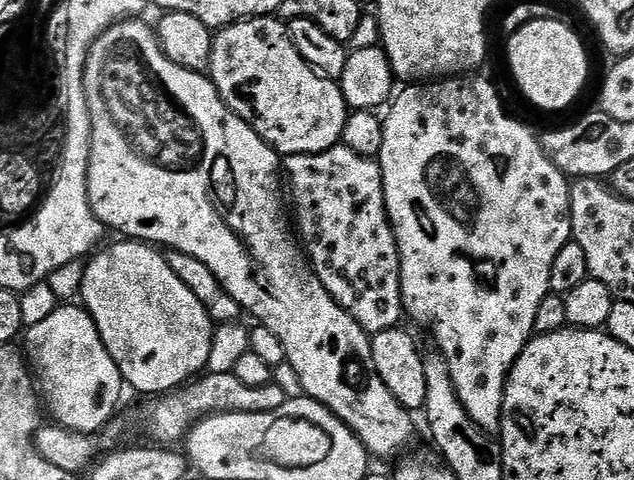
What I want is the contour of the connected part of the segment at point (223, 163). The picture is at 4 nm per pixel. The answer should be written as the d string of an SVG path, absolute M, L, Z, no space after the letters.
M123 20L115 22L113 26L105 27L102 33L93 39L94 43L91 44L90 50L88 46L84 54L82 87L86 93L90 113L88 196L92 212L102 221L107 231L115 230L118 236L147 244L161 244L171 250L183 250L188 256L196 256L196 260L200 260L200 264L207 266L216 276L216 280L228 291L232 300L239 302L243 311L255 318L253 321L257 325L272 328L272 332L280 336L280 344L284 344L286 361L292 368L296 368L296 376L300 376L303 395L313 398L322 406L327 406L362 441L367 454L375 459L394 457L397 459L399 457L397 454L409 444L410 437L414 434L414 422L410 419L413 418L411 411L402 409L396 396L392 396L392 392L384 388L384 380L380 380L376 364L372 360L371 335L362 330L360 324L356 324L356 320L352 320L352 316L348 316L348 312L344 312L344 308L336 304L336 300L332 300L328 288L324 288L324 284L320 284L320 280L314 275L314 269L310 266L303 247L296 241L291 223L288 221L287 207L286 210L282 207L282 198L278 195L278 182L280 186L278 151L272 149L240 115L233 114L228 109L226 101L218 95L218 89L205 73L180 68L180 64L172 64L172 60L168 60L158 42L155 27L142 21L146 20Z

